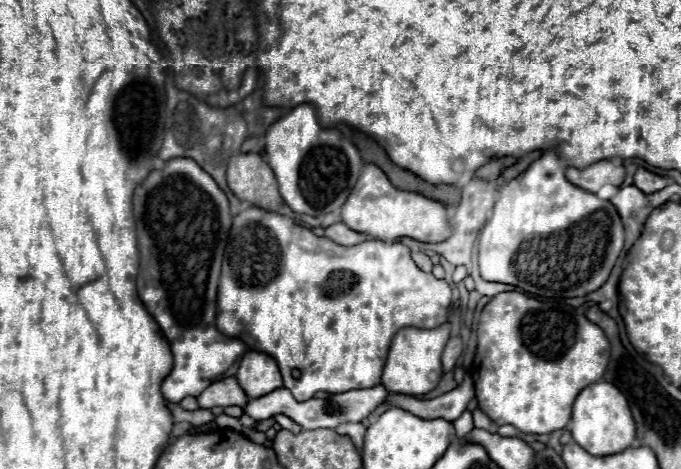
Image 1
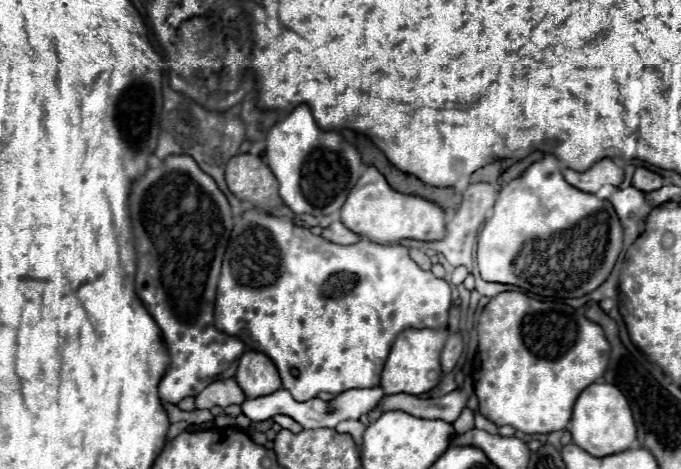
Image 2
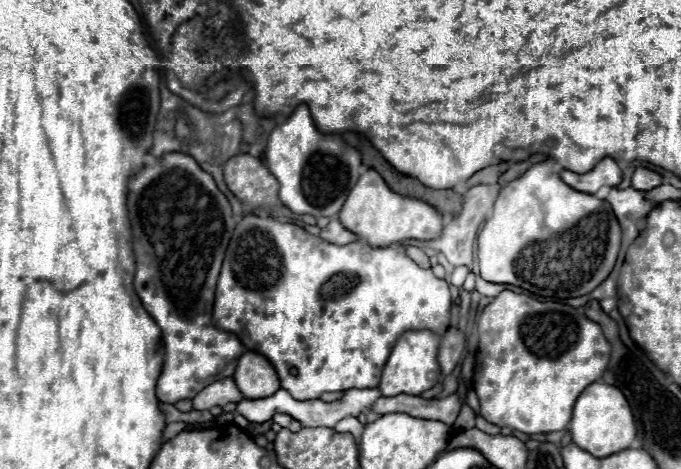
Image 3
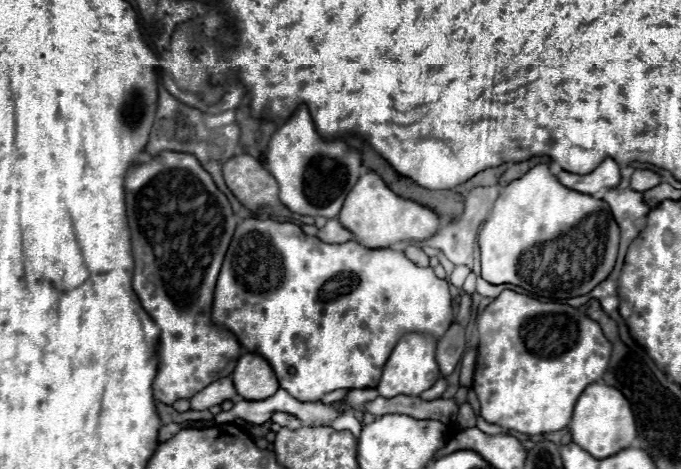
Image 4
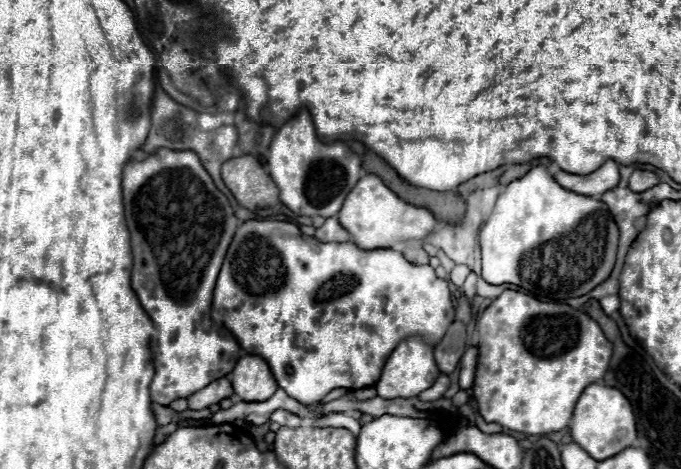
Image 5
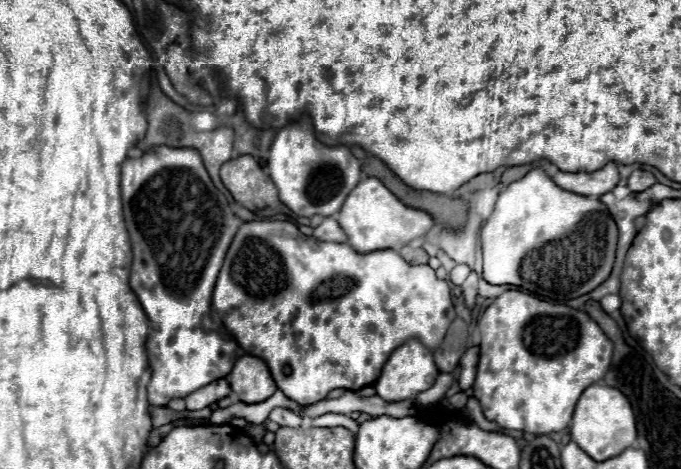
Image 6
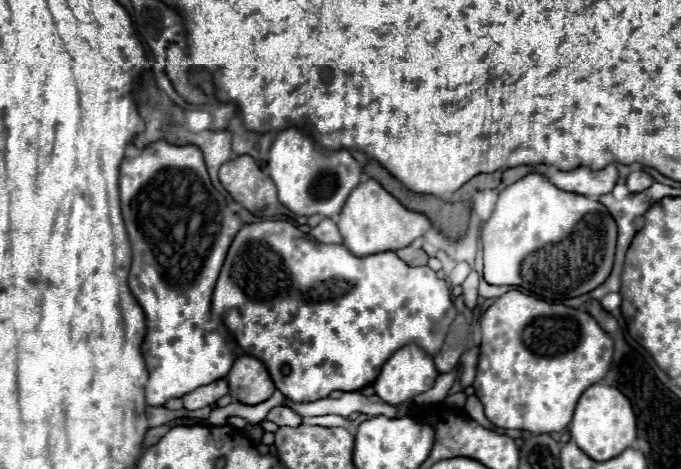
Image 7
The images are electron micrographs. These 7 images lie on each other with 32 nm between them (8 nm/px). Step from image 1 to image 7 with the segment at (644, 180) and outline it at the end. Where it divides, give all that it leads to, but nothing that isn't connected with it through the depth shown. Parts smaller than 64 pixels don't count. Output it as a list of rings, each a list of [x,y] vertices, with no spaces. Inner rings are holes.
[[[630,172],[626,178],[626,186],[630,192],[642,192],[654,184],[652,176],[646,172]]]

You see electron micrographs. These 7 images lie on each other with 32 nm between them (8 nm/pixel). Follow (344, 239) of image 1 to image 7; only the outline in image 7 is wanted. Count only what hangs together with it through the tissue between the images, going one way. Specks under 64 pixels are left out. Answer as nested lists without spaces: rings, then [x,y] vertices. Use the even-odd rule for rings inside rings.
[[[324,218],[316,228],[310,230],[310,236],[322,244],[340,244],[342,242],[342,236],[338,232],[338,226],[334,220],[330,218]]]

